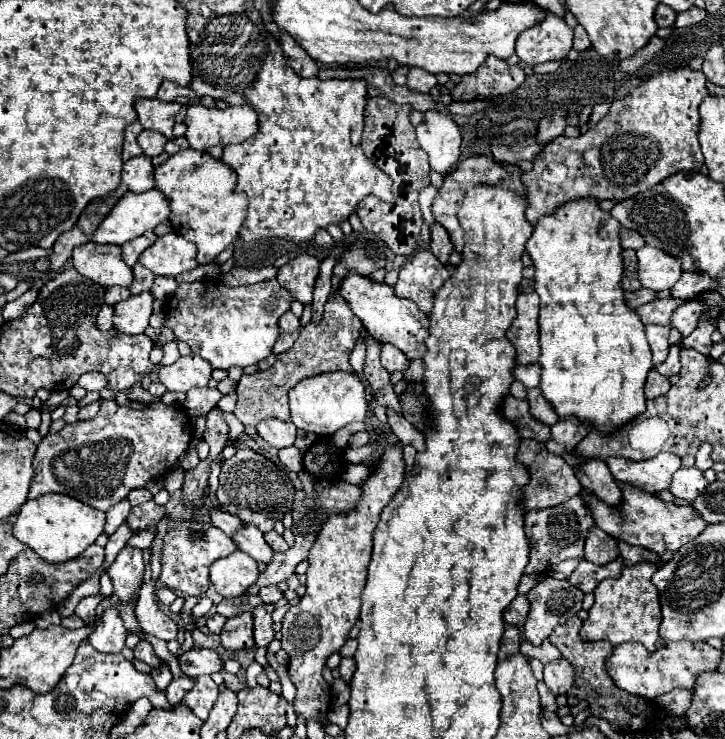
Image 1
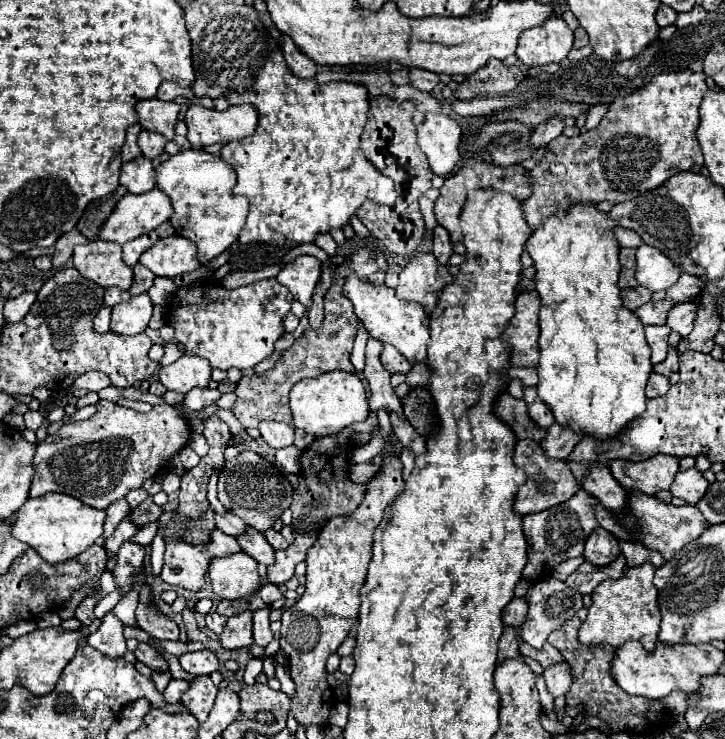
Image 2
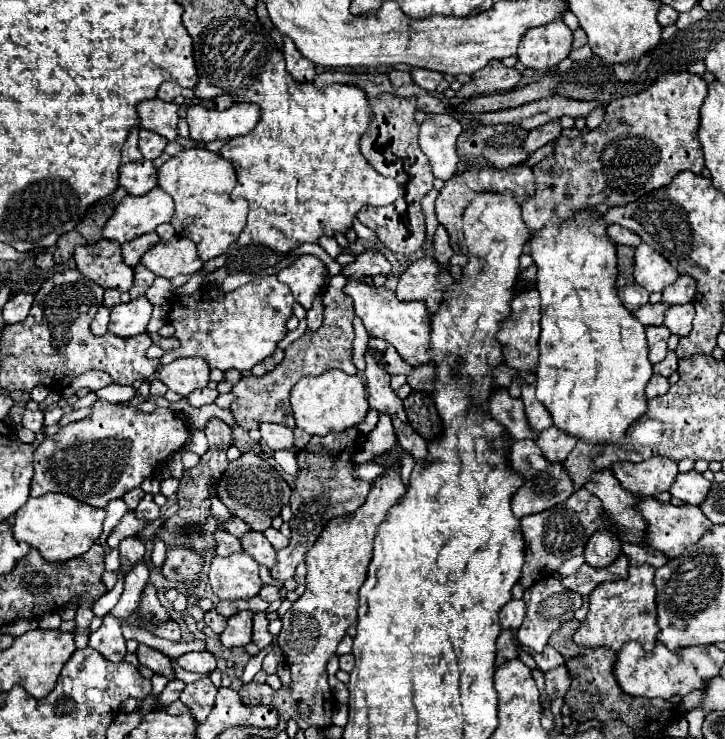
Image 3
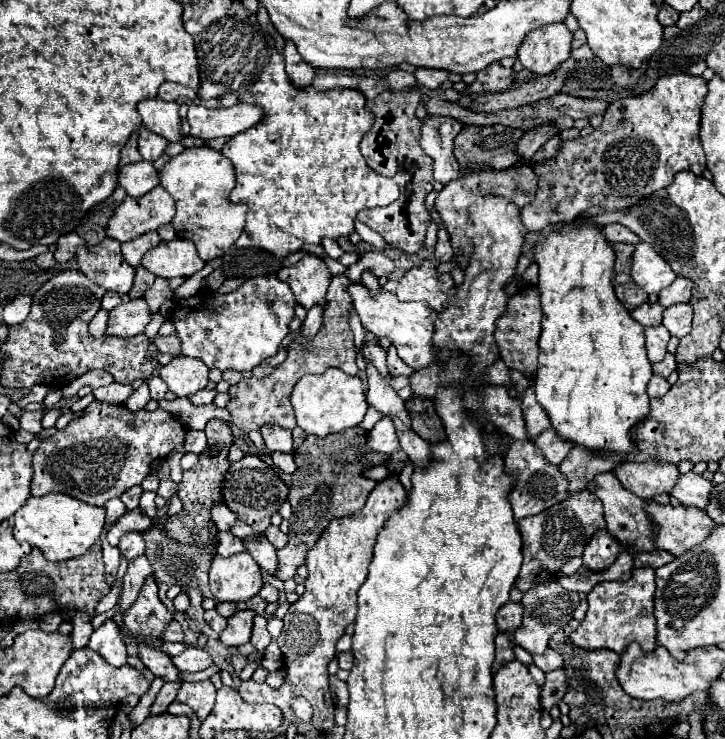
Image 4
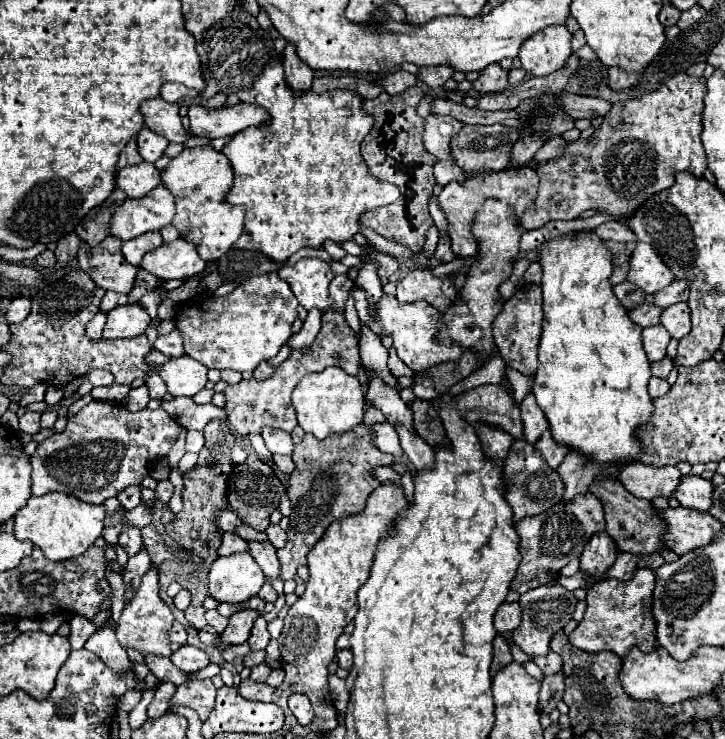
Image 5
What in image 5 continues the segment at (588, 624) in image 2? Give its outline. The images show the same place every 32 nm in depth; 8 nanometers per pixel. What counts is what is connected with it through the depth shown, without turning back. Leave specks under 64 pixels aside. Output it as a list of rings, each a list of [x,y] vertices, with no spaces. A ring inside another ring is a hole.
[[[638,568],[632,580],[600,580],[586,596],[588,608],[584,620],[570,634],[570,642],[584,652],[610,650],[620,658],[636,644],[642,652],[652,652],[656,642],[656,622],[652,616],[652,592],[654,592],[654,572],[648,568]]]

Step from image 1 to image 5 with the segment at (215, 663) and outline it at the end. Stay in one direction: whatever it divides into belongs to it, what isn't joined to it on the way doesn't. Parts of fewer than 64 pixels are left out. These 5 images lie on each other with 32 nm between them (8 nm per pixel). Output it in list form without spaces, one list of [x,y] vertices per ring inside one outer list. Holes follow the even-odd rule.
[[[182,646],[178,652],[174,652],[170,656],[170,660],[180,666],[182,672],[198,672],[202,668],[206,668],[210,664],[210,658],[204,650],[200,648],[194,648],[194,646]]]

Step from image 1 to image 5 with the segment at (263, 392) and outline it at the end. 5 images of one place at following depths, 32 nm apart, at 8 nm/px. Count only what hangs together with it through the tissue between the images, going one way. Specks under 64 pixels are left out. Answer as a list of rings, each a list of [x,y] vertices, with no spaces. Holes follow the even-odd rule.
[[[334,276],[328,294],[332,296],[332,308],[322,314],[322,328],[314,340],[314,346],[308,346],[308,352],[296,352],[292,350],[290,356],[274,370],[274,374],[266,380],[242,380],[236,386],[228,386],[224,390],[226,394],[226,412],[228,412],[228,424],[234,428],[240,436],[248,436],[252,432],[262,432],[264,426],[280,428],[284,432],[292,432],[296,426],[296,414],[290,404],[290,396],[294,386],[300,382],[300,378],[308,372],[322,372],[328,366],[338,366],[346,374],[356,376],[358,374],[358,340],[352,332],[352,328],[344,320],[344,304],[348,302],[348,292],[354,286],[354,282],[348,276]]]

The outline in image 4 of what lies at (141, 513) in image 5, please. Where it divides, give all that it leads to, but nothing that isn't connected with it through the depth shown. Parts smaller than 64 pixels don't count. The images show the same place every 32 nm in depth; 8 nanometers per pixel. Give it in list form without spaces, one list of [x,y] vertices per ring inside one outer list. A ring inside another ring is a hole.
[[[138,508],[136,510],[127,511],[112,528],[110,528],[110,532],[108,532],[108,542],[110,542],[110,546],[118,546],[118,542],[120,542],[120,536],[124,536],[124,532],[142,532],[142,530],[146,530],[148,526],[152,524],[152,520],[146,516],[142,516],[140,512],[138,512]]]

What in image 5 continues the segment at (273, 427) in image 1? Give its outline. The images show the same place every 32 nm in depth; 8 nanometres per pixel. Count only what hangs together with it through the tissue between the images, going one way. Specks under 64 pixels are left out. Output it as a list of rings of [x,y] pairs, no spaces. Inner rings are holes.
[[[264,428],[262,438],[266,442],[266,448],[272,454],[290,454],[294,450],[294,444],[288,432],[278,432],[276,428]]]

